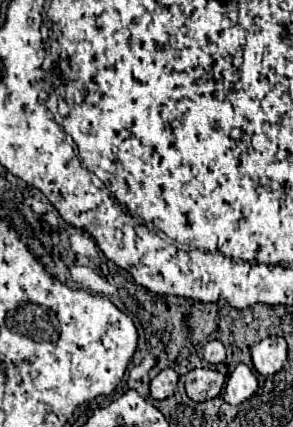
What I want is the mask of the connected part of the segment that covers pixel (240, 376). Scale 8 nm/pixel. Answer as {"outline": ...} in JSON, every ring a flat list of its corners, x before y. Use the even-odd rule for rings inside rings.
{"outline":[[238,364,226,382,224,400,228,404,240,404,248,400,256,390,258,390,258,380,254,372,246,364]]}

